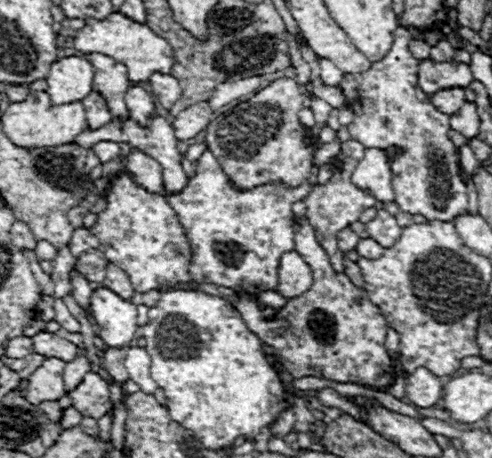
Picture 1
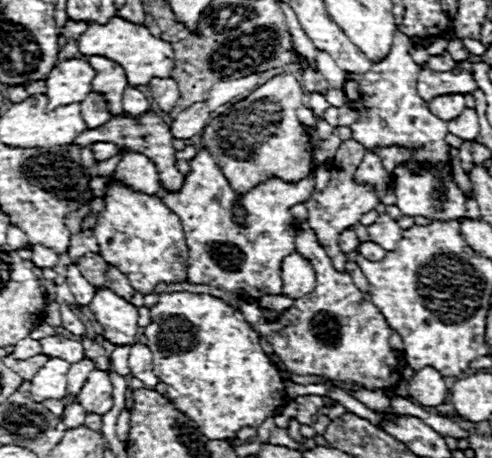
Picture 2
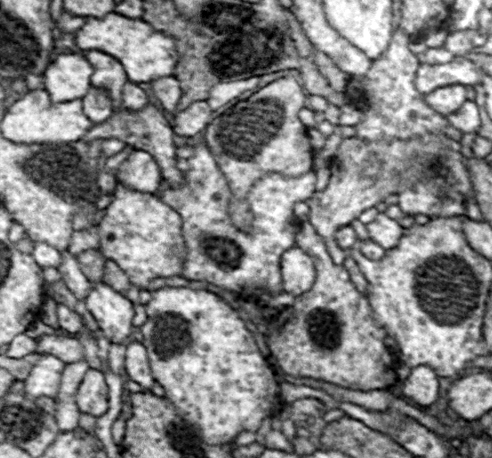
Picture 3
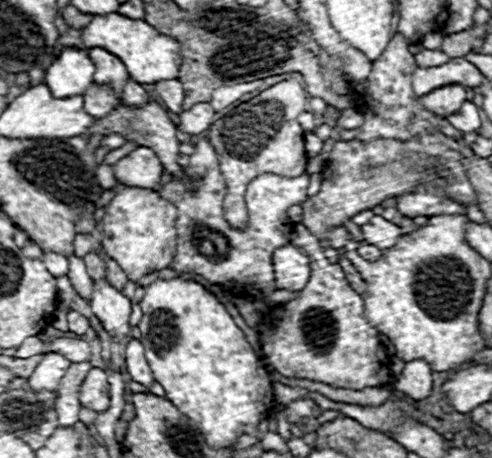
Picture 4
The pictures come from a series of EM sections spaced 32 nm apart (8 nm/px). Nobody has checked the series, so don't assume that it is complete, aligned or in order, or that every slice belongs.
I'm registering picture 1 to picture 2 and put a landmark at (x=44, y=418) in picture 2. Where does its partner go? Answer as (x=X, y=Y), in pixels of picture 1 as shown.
(x=38, y=419)

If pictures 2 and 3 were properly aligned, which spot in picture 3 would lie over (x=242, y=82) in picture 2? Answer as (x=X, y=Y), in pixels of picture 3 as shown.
(x=244, y=84)

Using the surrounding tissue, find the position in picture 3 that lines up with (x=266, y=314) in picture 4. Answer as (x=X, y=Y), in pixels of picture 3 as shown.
(x=274, y=317)

